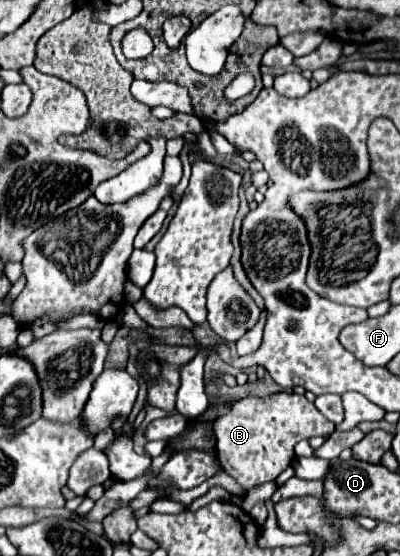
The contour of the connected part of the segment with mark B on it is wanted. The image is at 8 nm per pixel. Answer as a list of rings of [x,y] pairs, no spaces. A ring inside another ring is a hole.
[[[281,392],[235,402],[233,410],[227,416],[221,416],[213,428],[217,438],[217,458],[221,460],[223,470],[229,476],[235,476],[241,486],[251,488],[275,480],[283,470],[287,470],[295,458],[293,446],[299,440],[327,436],[335,430],[335,424],[329,422],[305,396]]]

